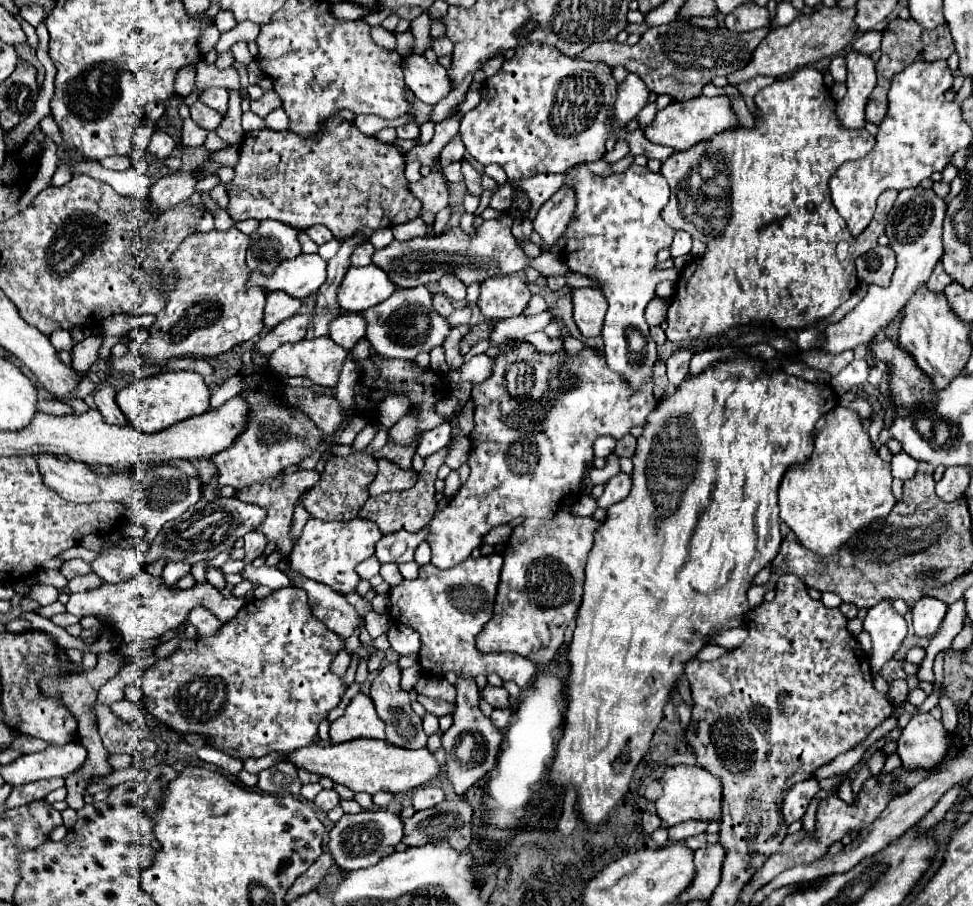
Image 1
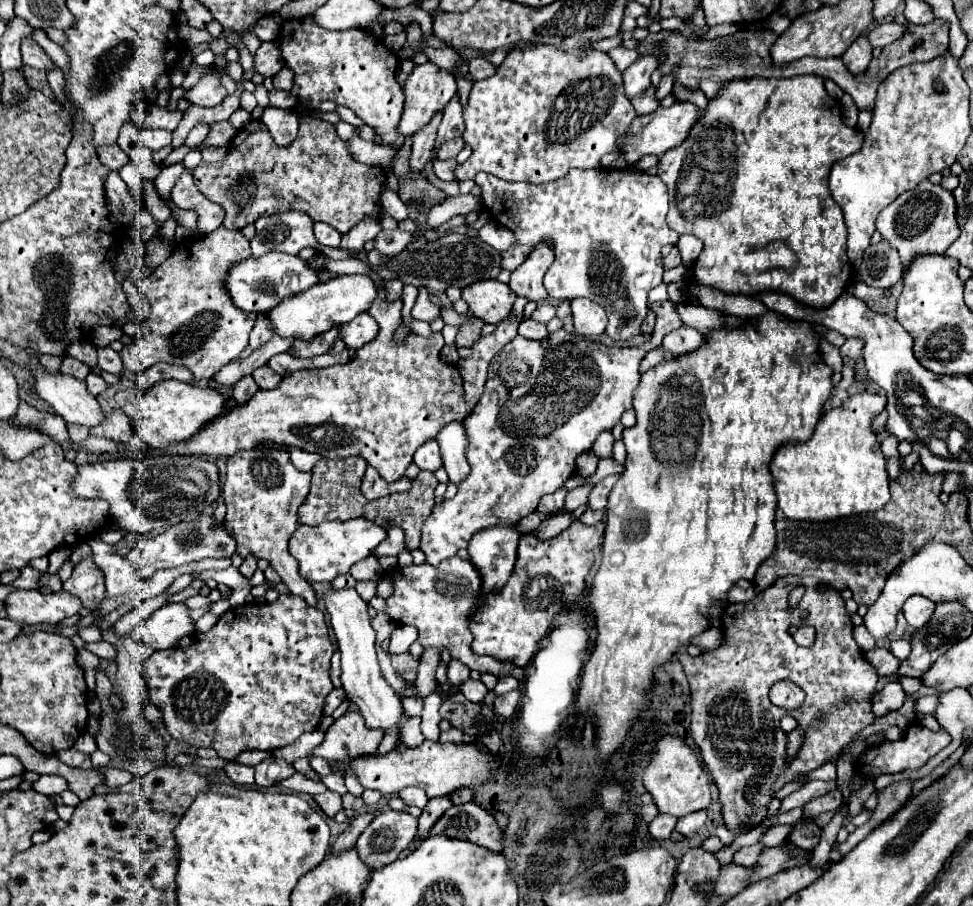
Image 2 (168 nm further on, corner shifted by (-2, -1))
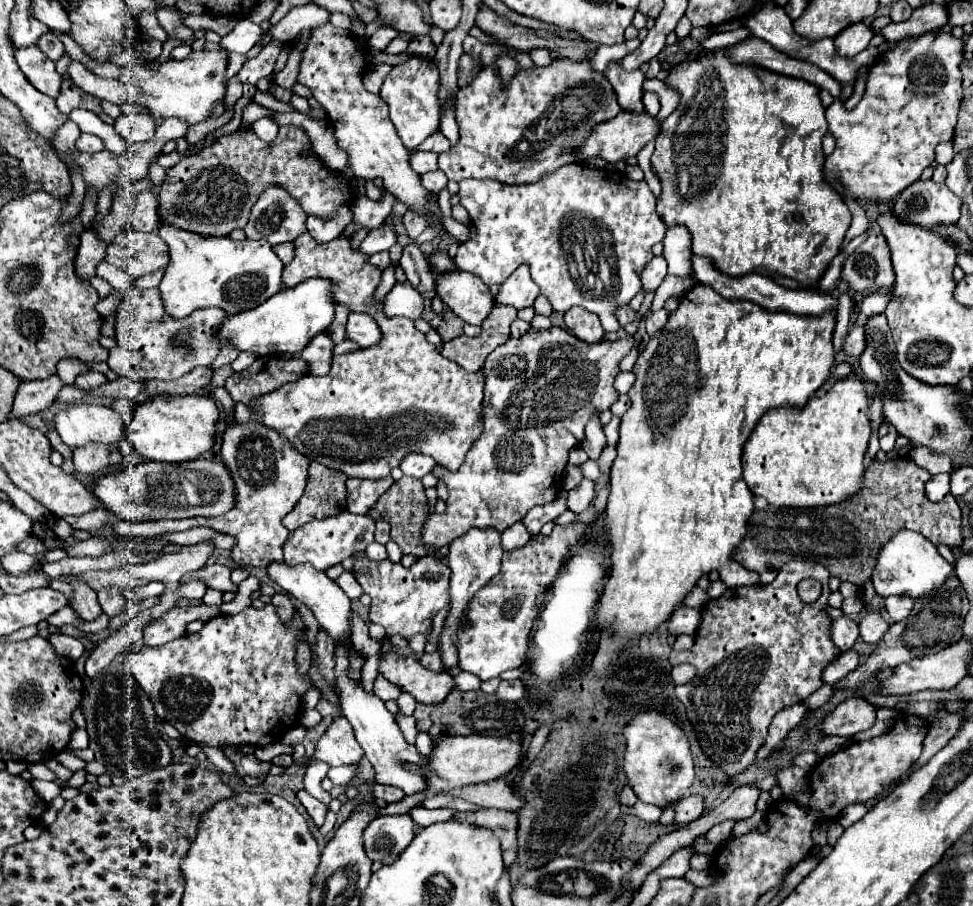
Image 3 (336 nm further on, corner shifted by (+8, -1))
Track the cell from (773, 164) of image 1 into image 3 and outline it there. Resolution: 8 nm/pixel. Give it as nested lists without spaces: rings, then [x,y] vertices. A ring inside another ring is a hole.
[[[722,48],[712,52],[706,50],[706,58],[700,56],[696,60],[684,60],[670,72],[666,84],[676,88],[682,94],[682,100],[680,106],[662,122],[662,130],[656,138],[656,150],[652,154],[652,172],[662,184],[662,194],[658,196],[656,204],[662,222],[668,228],[686,226],[692,234],[692,254],[712,258],[714,268],[722,274],[740,278],[754,272],[756,268],[766,268],[772,274],[796,280],[802,288],[818,286],[822,274],[826,272],[834,256],[840,252],[842,240],[850,226],[848,206],[838,198],[838,194],[834,194],[834,190],[830,190],[830,186],[826,186],[822,178],[822,162],[826,158],[822,150],[822,138],[828,132],[828,122],[818,96],[820,90],[800,78],[782,78],[782,74],[766,74],[766,70],[746,70],[746,66],[734,66],[732,62],[726,62],[726,58],[722,58]]]

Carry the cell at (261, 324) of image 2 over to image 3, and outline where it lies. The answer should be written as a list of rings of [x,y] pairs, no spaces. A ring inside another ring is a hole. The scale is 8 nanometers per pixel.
[[[226,344],[222,350],[220,350],[220,354],[218,354],[218,358],[214,360],[214,364],[210,366],[210,368],[222,368],[222,366],[226,366],[226,364],[232,364],[234,362],[234,358],[238,358],[238,350],[236,350],[236,346],[230,346],[230,344]]]

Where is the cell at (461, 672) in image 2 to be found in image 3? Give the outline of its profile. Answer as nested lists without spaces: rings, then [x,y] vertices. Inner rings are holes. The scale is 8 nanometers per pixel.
[[[472,528],[468,534],[456,538],[450,544],[450,552],[448,552],[448,566],[452,568],[452,580],[450,580],[450,610],[446,614],[444,620],[444,628],[440,632],[440,658],[442,658],[442,666],[446,672],[450,672],[452,666],[458,664],[458,650],[452,642],[454,634],[466,624],[466,610],[470,600],[474,598],[474,594],[484,588],[492,576],[498,574],[500,570],[500,562],[502,562],[502,544],[500,544],[500,532],[494,528]]]

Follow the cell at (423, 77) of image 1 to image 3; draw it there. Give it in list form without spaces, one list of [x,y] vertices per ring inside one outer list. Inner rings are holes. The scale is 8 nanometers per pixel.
[[[410,58],[408,62],[394,66],[380,92],[390,108],[390,120],[406,148],[416,148],[438,130],[438,68],[434,66],[432,58]]]

